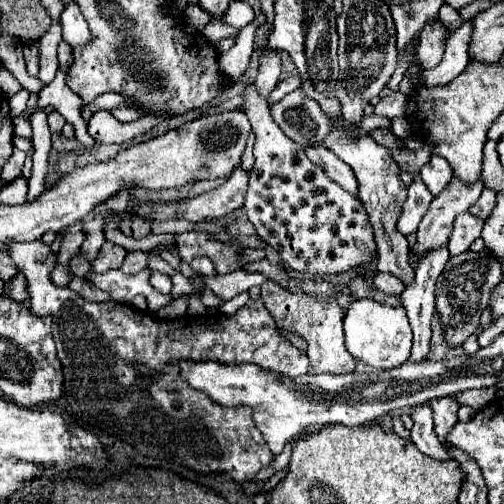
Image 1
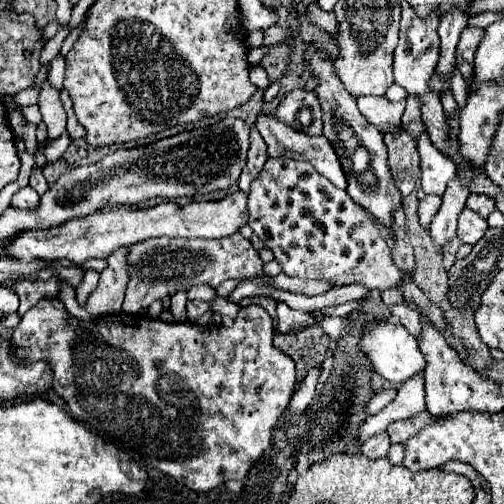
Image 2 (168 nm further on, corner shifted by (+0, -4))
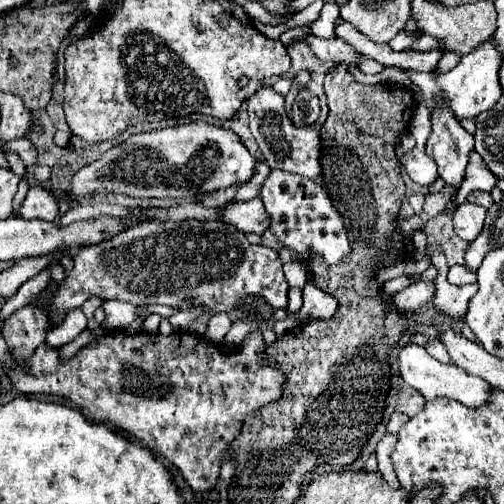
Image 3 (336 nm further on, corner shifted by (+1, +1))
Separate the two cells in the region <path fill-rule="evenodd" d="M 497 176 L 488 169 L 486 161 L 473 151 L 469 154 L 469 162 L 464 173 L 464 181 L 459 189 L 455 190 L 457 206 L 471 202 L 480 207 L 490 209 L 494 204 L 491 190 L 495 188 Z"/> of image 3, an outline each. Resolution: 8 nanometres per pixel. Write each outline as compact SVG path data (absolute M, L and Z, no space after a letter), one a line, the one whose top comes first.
M473 151L469 154L469 162L464 173L464 181L459 189L455 190L455 198L457 206L465 204L467 197L471 192L482 190L491 192L495 188L497 176L488 169L486 161Z
M482 190L471 192L467 197L467 202L478 204L478 206L484 207L485 209L490 209L492 204L494 204L490 193L491 192Z

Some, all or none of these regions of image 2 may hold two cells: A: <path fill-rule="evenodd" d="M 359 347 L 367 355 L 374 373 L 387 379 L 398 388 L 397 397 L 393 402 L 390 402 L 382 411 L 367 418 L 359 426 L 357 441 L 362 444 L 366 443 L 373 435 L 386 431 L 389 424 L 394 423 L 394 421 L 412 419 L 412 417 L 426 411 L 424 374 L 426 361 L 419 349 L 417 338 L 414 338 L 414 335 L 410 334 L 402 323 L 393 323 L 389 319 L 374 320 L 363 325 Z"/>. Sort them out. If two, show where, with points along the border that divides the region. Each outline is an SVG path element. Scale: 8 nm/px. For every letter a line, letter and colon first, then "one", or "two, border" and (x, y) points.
A: two, border (423, 372), (413, 374), (397, 387)

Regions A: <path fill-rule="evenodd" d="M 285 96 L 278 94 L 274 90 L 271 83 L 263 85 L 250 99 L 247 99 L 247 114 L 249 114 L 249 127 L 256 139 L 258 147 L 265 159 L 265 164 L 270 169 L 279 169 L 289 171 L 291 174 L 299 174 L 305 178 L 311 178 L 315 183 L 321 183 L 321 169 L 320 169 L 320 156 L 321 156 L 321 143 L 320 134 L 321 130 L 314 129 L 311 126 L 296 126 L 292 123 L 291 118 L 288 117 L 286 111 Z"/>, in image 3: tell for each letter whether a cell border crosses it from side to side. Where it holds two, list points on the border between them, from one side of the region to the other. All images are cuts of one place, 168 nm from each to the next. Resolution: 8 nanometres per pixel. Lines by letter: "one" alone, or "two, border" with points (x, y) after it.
A: one

